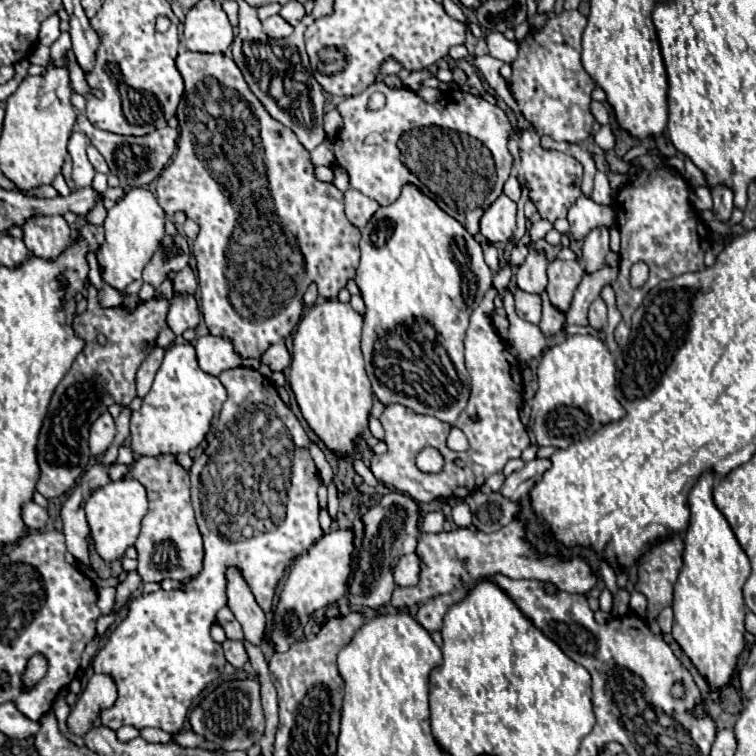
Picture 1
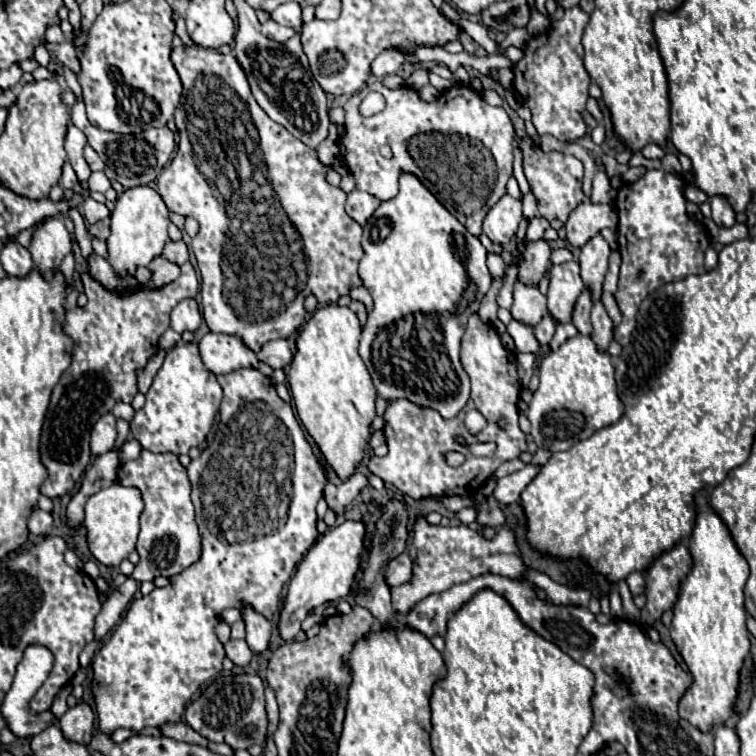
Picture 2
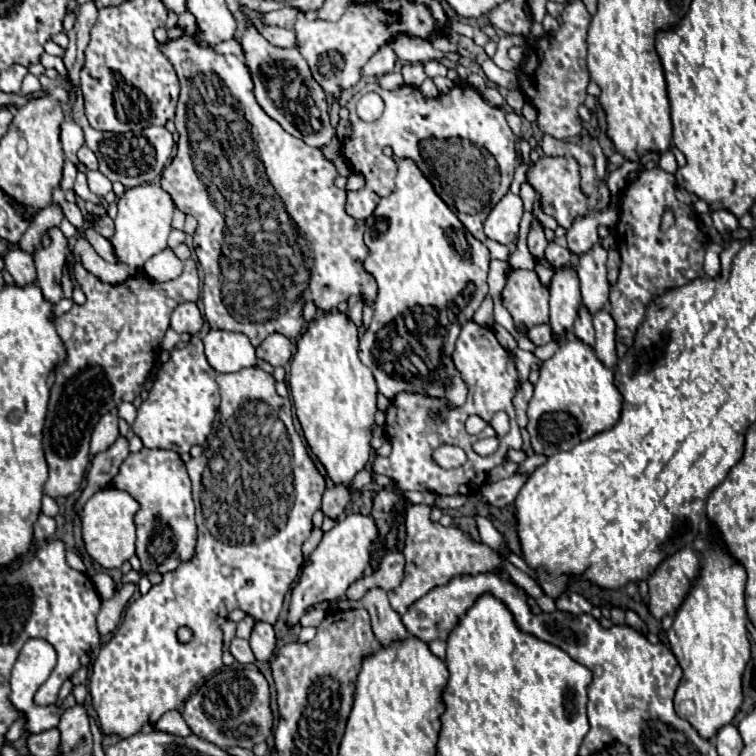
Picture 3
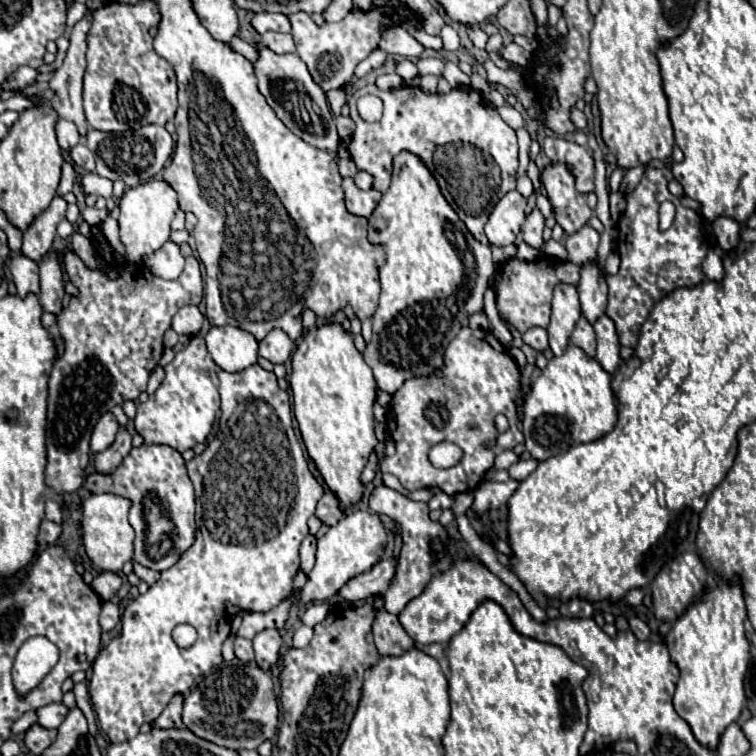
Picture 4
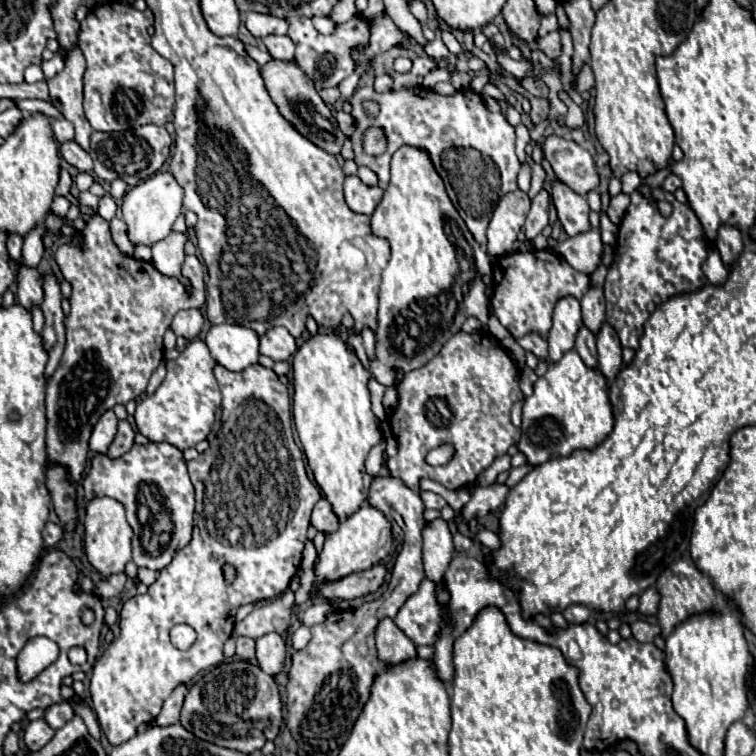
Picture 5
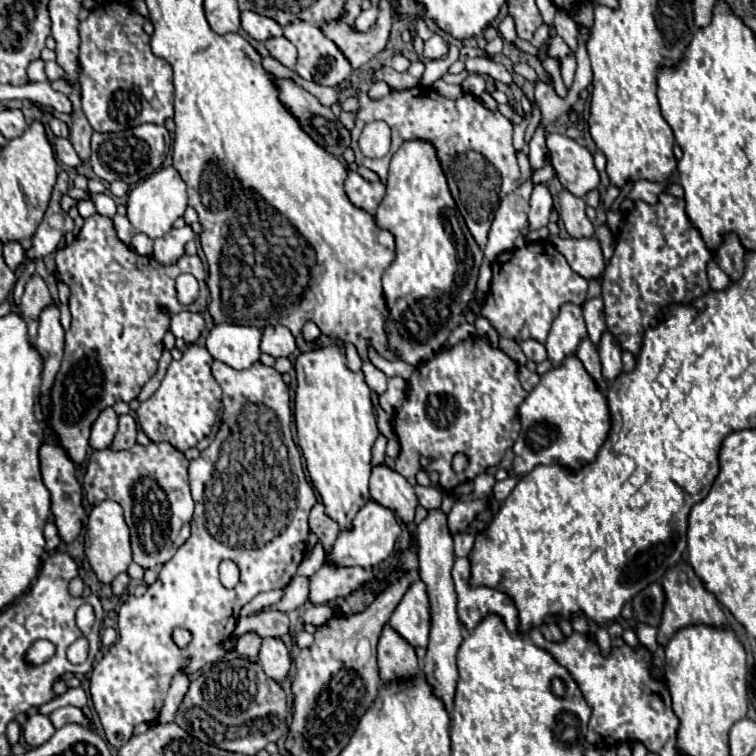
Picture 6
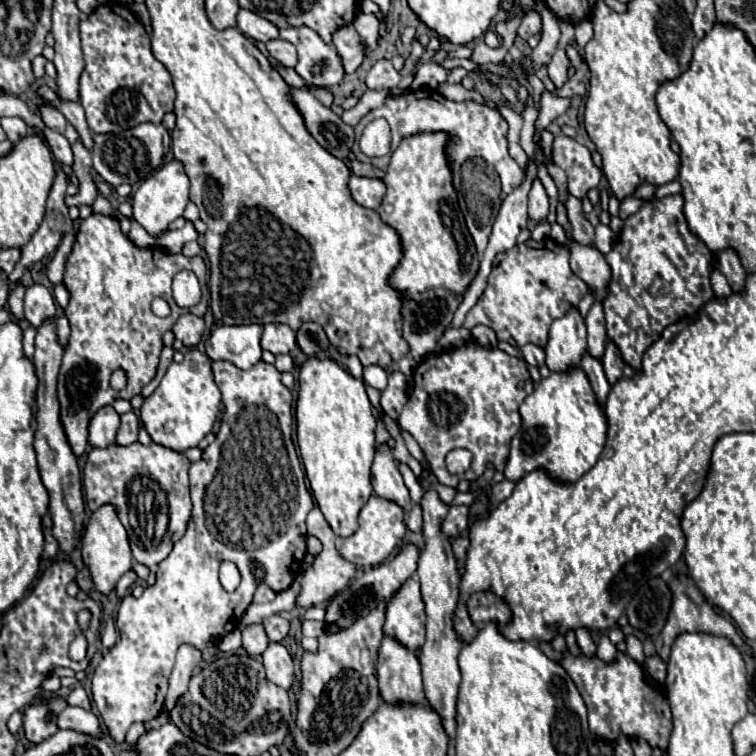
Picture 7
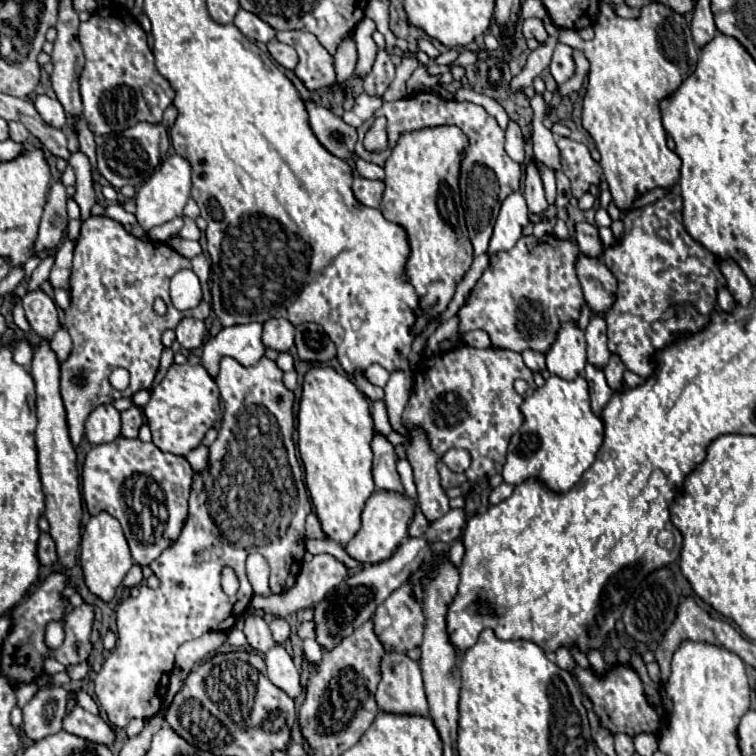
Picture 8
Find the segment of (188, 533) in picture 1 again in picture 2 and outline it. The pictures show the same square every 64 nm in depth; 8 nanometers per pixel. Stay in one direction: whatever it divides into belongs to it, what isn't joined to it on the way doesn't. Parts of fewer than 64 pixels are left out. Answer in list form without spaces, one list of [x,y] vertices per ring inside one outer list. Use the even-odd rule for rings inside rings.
[[[142,450],[136,460],[128,460],[120,466],[118,482],[122,486],[138,488],[144,500],[144,510],[140,514],[140,534],[136,544],[140,564],[134,568],[132,578],[136,582],[154,580],[154,576],[170,578],[176,572],[188,568],[188,564],[194,564],[200,556],[200,534],[194,520],[194,506],[190,500],[190,480],[178,456],[172,452],[154,454]]]

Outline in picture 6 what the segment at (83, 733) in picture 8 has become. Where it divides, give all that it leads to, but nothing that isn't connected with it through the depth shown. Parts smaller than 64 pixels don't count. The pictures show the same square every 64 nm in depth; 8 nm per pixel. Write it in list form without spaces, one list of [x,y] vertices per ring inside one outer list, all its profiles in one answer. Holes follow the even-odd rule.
[[[64,706],[64,708],[58,708],[50,714],[50,720],[54,724],[54,728],[62,728],[66,724],[80,724],[84,728],[90,726],[90,718],[76,706]]]

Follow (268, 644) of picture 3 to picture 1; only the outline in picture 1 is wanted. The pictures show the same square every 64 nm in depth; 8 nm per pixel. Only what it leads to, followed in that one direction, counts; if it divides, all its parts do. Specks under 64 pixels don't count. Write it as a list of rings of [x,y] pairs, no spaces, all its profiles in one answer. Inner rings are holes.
[[[236,568],[228,570],[228,606],[234,612],[236,620],[242,624],[244,638],[250,644],[260,646],[266,630],[266,616],[256,604],[250,588],[244,584],[240,570]]]

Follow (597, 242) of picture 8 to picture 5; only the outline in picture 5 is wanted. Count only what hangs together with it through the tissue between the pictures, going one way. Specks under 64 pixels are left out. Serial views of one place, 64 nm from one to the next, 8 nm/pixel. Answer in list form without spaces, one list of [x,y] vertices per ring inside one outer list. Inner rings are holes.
[[[556,180],[552,184],[552,202],[558,210],[558,220],[568,236],[576,236],[590,230],[590,222],[588,222],[590,208],[586,198],[578,196],[566,184],[560,184]]]

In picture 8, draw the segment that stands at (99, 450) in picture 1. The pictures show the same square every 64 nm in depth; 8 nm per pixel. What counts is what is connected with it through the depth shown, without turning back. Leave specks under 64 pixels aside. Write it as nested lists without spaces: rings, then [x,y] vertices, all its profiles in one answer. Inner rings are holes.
[[[102,404],[86,418],[86,438],[92,444],[106,444],[120,436],[122,422],[120,412],[112,404]]]

